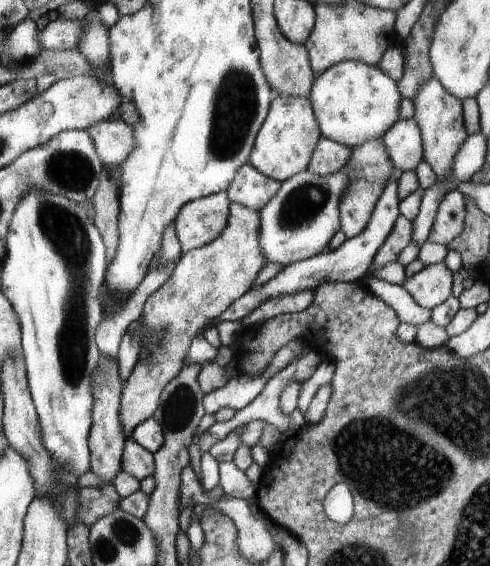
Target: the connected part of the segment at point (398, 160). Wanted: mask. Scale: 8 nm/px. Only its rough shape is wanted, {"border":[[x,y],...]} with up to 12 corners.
{"border":[[416,119],[382,137],[398,173],[416,171],[424,153]]}

